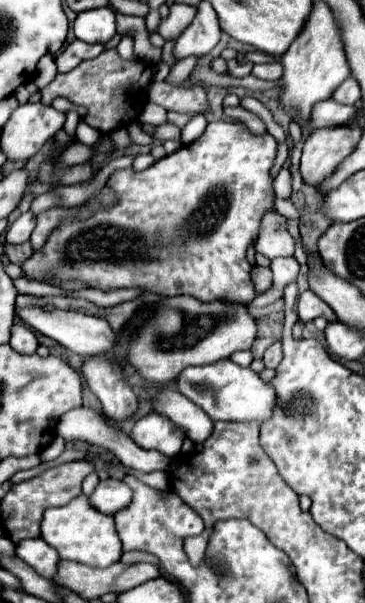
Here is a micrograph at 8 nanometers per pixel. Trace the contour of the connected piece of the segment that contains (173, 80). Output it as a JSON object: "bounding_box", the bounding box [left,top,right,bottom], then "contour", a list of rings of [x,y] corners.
{"bounding_box":[166,56,198,87],"contour":[[[190,56],[178,61],[176,65],[171,68],[170,73],[166,78],[166,82],[179,87],[182,82],[189,79],[190,73],[193,71],[197,62],[198,58],[194,56]]]}

